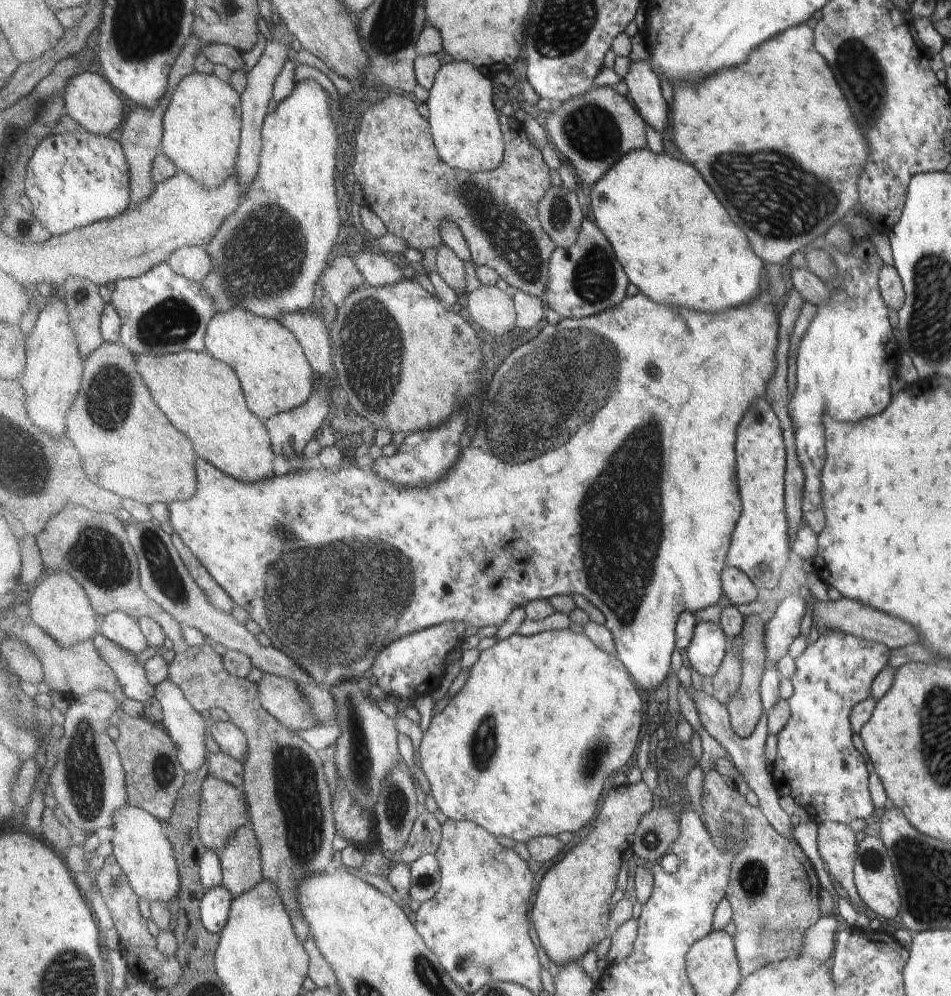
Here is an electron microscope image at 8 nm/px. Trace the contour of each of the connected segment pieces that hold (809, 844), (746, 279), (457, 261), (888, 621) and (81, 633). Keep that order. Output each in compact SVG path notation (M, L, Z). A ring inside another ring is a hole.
M808 818L803 825L795 825L792 828L792 838L798 841L802 851L811 859L814 864L815 872L818 873L818 879L821 889L832 892L830 876L827 872L825 863L819 858L816 849L816 826L817 824Z
M649 147L631 151L611 168L597 184L591 186L590 194L587 198L596 224L603 231L603 234L607 236L607 240L611 240L611 244L613 244L617 256L619 256L618 259L623 264L623 268L627 268L627 276L631 276L631 283L639 286L643 290L643 294L651 296L651 300L655 300L659 304L667 304L667 306L687 306L687 308L701 310L701 312L717 312L717 310L727 310L727 308L753 303L761 294L761 289L759 289L761 266L763 266L761 260L757 258L757 253L749 240L747 240L745 232L731 220L729 212L723 208L723 204L719 202L719 198L715 196L711 186L705 182L705 178L695 170L695 166L691 163L673 158L669 154L655 153Z
M451 247L437 250L437 274L462 300L467 294L466 262Z
M813 596L811 602L812 621L820 635L829 630L851 635L859 639L884 644L888 649L898 649L905 645L918 642L918 634L906 622L889 616L884 612L866 607L860 602L840 597L837 600L820 601Z
M53 572L43 578L31 588L30 612L37 624L49 633L63 648L74 647L85 641L93 640L98 634L101 625L101 618L97 618L95 609L87 596L85 589L77 580L73 580L65 572Z

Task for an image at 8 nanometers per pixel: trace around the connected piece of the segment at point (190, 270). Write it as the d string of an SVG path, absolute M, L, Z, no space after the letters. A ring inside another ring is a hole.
M183 247L170 256L168 263L181 276L202 283L213 270L211 255L204 247Z

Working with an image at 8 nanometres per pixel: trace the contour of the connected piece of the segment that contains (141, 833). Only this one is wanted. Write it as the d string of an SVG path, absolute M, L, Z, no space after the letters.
M128 802L114 812L113 830L113 854L140 898L145 898L151 904L155 901L169 904L173 898L178 898L182 878L167 826L144 808Z

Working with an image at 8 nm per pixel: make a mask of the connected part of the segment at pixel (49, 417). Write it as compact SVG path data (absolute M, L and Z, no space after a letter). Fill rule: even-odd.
M56 294L47 300L35 330L27 338L29 364L27 374L23 376L23 388L27 392L27 410L33 422L51 432L55 438L65 436L65 414L77 400L83 380L84 356L80 351L78 338L70 317L68 304Z

